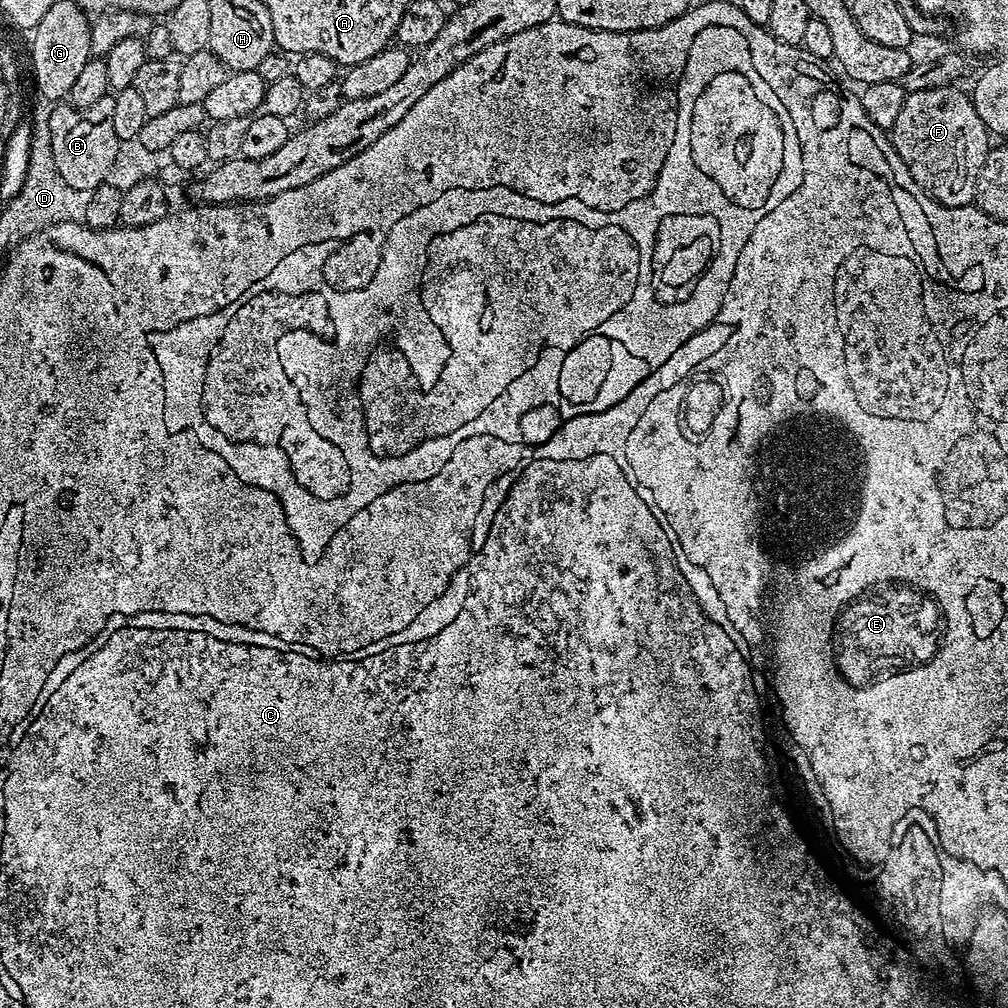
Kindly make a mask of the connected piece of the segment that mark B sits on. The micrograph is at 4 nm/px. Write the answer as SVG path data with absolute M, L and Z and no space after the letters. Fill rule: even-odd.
M104 95L90 106L75 107L64 102L61 109L52 116L52 136L55 145L55 154L60 172L64 173L65 180L75 184L77 188L98 187L105 183L117 155L120 140L114 134L114 102L111 95Z

